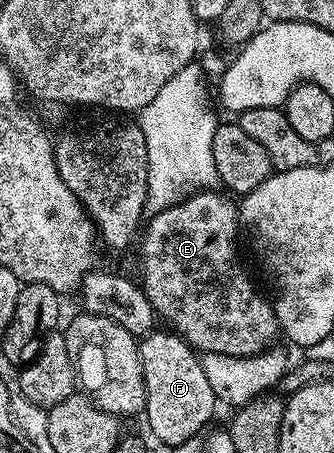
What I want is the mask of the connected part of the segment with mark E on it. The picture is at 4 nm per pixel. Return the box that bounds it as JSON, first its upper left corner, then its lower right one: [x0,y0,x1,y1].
[139,188,277,358]

